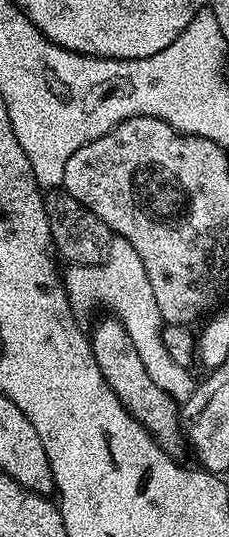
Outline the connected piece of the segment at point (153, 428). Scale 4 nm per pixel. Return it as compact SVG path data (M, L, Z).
M116 316L108 317L91 330L91 341L99 372L103 372L103 378L107 380L107 384L111 384L115 396L119 396L121 403L129 407L130 414L145 426L154 440L168 454L177 456L177 453L181 449L184 451L187 446L185 436L181 433L179 403L167 392L163 392L163 388L159 388L151 380L151 376L147 376L147 368L143 368L143 360L139 352L135 352L135 344L131 344L131 336L125 325Z

